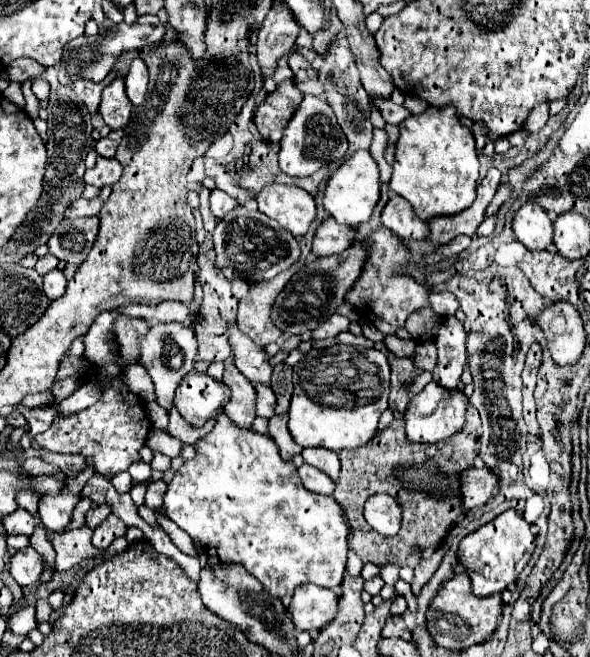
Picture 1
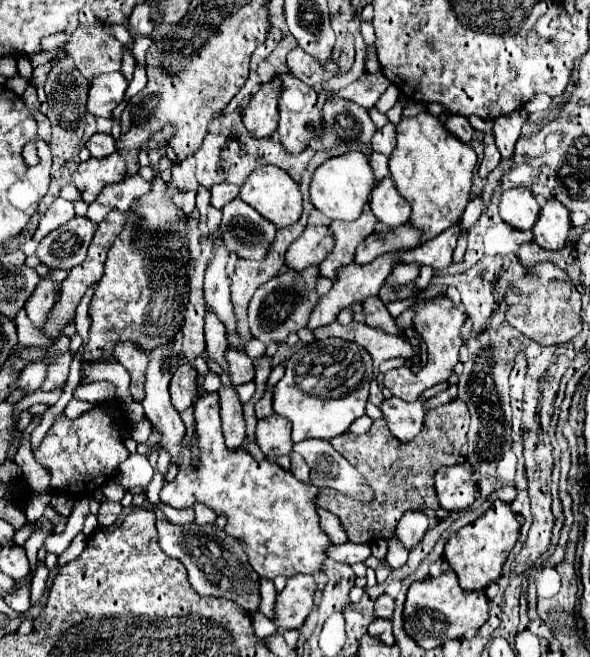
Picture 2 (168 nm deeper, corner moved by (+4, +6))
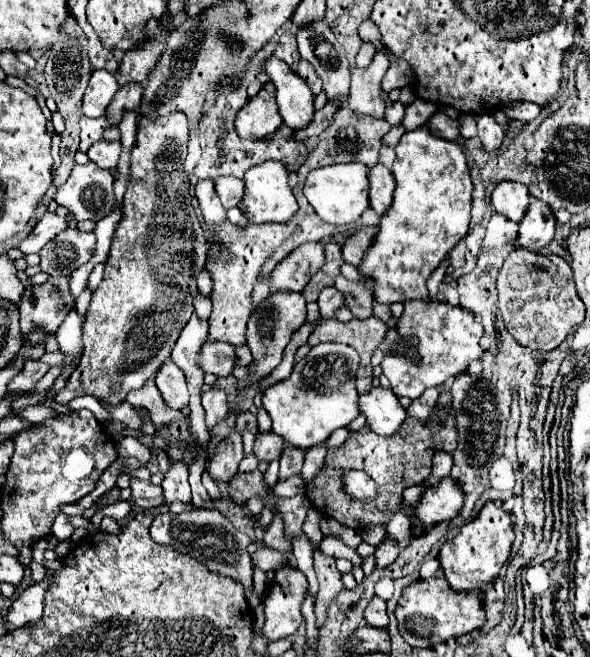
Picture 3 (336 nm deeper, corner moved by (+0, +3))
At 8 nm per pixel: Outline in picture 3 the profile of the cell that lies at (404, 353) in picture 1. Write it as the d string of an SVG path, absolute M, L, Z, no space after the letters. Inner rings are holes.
M341 275L335 279L335 287L347 297L347 307L357 319L373 317L373 293L369 287L359 283L349 283Z

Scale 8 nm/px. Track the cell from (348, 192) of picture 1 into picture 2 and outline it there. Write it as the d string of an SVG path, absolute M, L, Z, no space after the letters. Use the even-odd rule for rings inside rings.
M347 152L345 156L335 156L325 160L311 178L309 198L317 210L321 210L329 220L357 220L363 206L369 200L369 192L375 184L369 160L361 152Z

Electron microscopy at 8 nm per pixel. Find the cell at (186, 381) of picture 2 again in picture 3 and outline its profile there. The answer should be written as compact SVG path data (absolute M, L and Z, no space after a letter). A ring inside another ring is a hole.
M165 363L165 367L159 369L159 373L155 375L155 383L165 399L165 403L171 409L183 409L189 403L189 391L187 391L187 383L185 383L185 375L183 371L175 365L175 363Z

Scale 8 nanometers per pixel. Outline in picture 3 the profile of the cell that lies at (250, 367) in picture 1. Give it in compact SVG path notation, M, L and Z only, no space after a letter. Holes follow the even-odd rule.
M209 179L199 181L195 185L195 195L199 199L199 207L201 207L201 213L205 217L205 223L211 227L213 233L217 233L217 227L227 223L227 211L223 209L223 205L215 193L213 181L209 181Z

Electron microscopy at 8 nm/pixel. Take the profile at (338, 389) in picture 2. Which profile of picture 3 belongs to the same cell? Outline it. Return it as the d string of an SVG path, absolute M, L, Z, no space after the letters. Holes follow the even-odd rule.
M319 343L319 345L311 347L309 355L295 363L291 377L285 379L285 381L277 381L263 395L263 407L267 409L267 413L273 419L273 431L277 435L281 435L293 447L309 449L309 447L325 443L335 429L347 427L351 421L355 421L359 417L357 385L355 385L355 381L357 381L357 369L359 369L359 355L349 345Z

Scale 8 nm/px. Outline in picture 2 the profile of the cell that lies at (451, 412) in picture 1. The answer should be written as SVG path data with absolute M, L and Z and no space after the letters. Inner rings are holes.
M391 396L381 402L379 410L387 422L389 432L401 442L413 440L423 428L423 416L425 416L423 400L405 402L401 398Z

